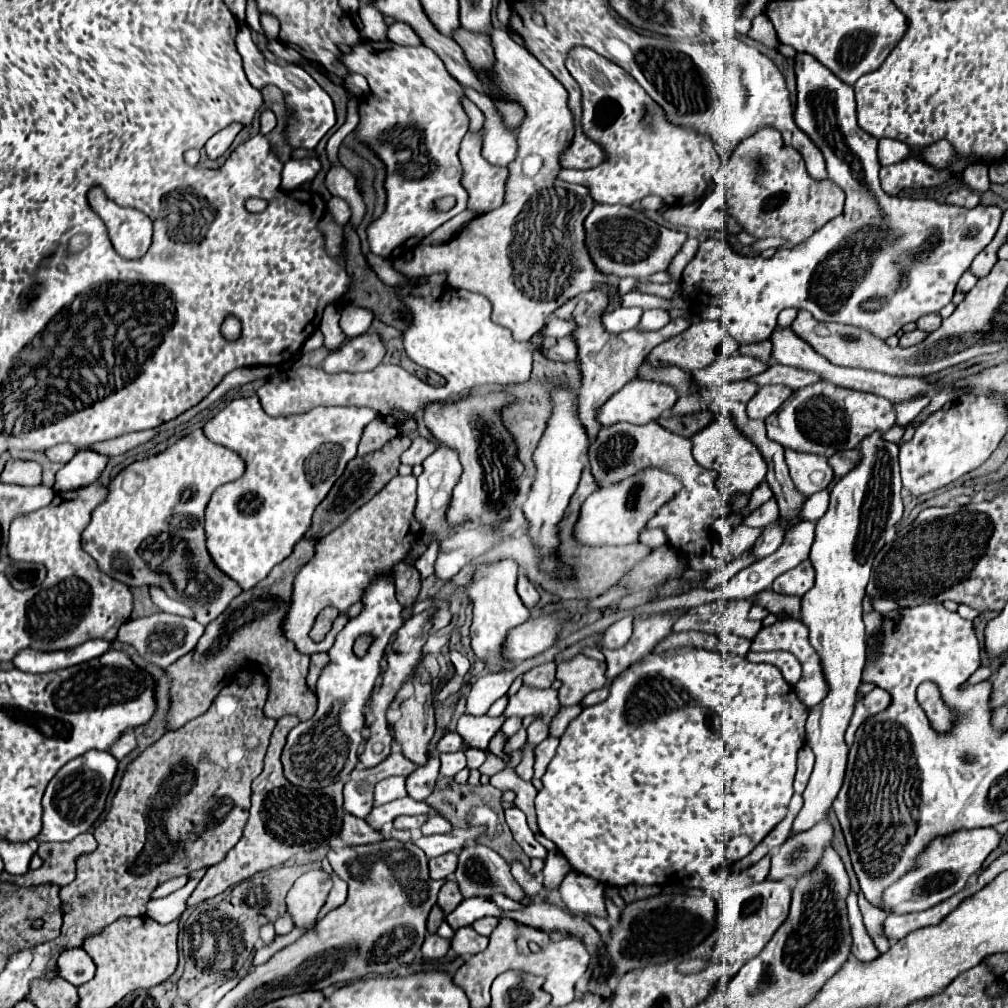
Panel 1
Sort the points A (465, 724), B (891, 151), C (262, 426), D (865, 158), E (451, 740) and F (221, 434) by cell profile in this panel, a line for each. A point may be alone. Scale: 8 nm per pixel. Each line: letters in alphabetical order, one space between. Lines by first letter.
A
B
C F
D
E

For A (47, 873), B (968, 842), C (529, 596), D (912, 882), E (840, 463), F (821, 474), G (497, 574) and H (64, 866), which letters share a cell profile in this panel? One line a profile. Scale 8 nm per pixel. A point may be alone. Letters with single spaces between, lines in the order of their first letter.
A H
B D
C
E
F
G

